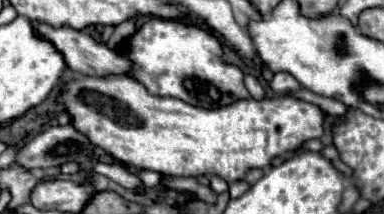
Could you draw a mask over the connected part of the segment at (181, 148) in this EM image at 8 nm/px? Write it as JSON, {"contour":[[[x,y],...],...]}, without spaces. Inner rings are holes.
{"contour":[[[81,77],[63,87],[61,101],[71,113],[71,125],[77,125],[81,133],[89,133],[89,139],[117,161],[171,177],[217,175],[227,183],[235,183],[243,179],[249,169],[269,167],[275,157],[295,151],[305,141],[319,139],[325,133],[325,111],[313,103],[297,99],[295,93],[285,93],[271,99],[241,99],[227,107],[203,109],[181,99],[151,95],[139,81],[131,77]]]}

